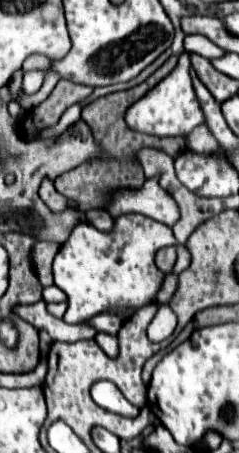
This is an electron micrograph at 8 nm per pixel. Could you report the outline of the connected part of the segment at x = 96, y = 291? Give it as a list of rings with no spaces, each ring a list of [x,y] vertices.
[[[128,213],[116,217],[108,233],[98,231],[88,221],[78,223],[54,259],[54,285],[68,297],[68,309],[62,319],[66,323],[82,323],[98,313],[120,313],[124,309],[138,309],[154,303],[158,311],[147,328],[148,338],[160,343],[170,337],[176,327],[176,315],[166,303],[156,301],[166,273],[154,263],[156,251],[166,245],[176,247],[174,273],[182,273],[190,265],[190,253],[176,241],[172,229],[160,221],[140,213]]]

